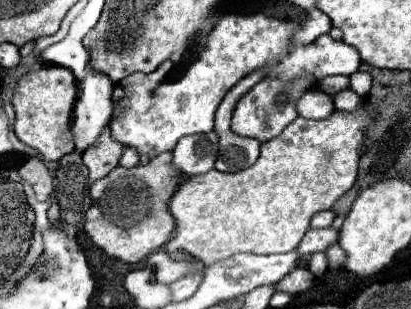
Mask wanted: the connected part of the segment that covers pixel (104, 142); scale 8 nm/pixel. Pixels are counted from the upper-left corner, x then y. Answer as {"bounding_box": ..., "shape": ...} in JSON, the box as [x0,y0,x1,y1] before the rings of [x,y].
{"bounding_box":[83,128,125,182],"shape":[[[105,128],[105,132],[101,132],[97,138],[97,144],[93,144],[93,148],[87,148],[83,154],[83,164],[89,170],[89,180],[97,182],[107,176],[117,166],[123,150],[125,148],[109,136],[109,128]]]}

